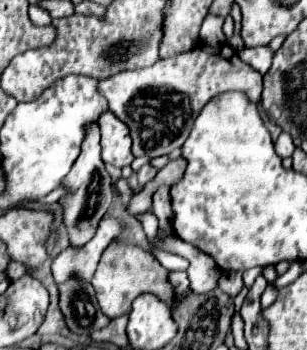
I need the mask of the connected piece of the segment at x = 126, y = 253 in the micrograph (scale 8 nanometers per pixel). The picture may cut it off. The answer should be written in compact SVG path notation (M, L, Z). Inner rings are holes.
M121 241L111 243L103 251L97 271L91 279L91 285L95 287L101 311L111 319L119 317L119 315L127 315L131 311L133 299L143 293L153 293L155 297L159 297L165 303L173 303L173 299L175 299L173 285L169 283L169 271L149 251L135 247L135 245L125 245Z

